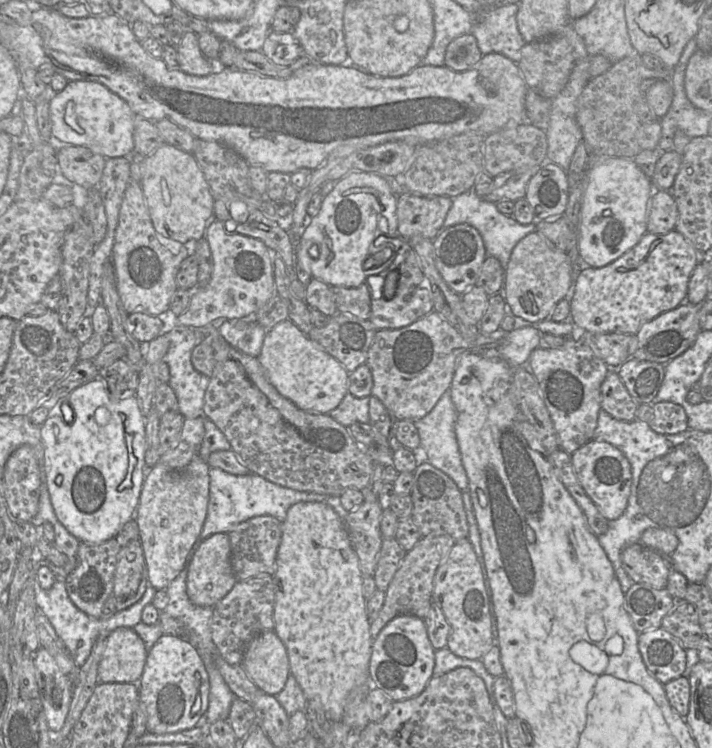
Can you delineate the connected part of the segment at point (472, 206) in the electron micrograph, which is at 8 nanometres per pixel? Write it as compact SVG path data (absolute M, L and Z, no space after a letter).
M469 190L451 199L452 204L443 222L442 229L458 224L468 224L474 227L483 239L487 256L498 259L504 270L508 265L511 252L516 244L526 235L536 230L535 222L521 225L512 216L506 216L499 212L495 205L496 203L478 197L473 190Z

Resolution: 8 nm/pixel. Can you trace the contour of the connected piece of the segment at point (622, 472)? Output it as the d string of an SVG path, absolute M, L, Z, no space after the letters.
M590 440L571 454L577 479L601 515L608 521L624 512L632 486L631 466L624 454L608 442Z

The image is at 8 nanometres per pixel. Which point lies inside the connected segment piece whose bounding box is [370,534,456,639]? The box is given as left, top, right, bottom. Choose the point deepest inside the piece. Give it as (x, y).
(410, 591)

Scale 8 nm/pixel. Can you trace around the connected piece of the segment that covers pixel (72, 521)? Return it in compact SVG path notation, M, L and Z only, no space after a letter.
M100 375L97 379L75 388L67 401L74 411L74 420L70 424L54 415L48 416L40 427L44 481L54 512L69 533L80 542L100 544L115 537L126 522L134 519L147 471L145 417L135 395L112 399L107 382Z

